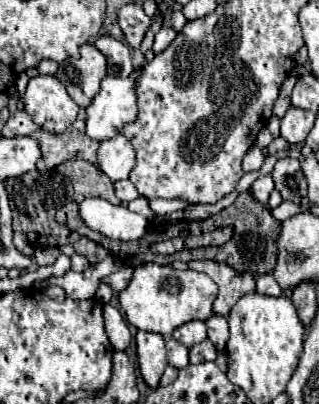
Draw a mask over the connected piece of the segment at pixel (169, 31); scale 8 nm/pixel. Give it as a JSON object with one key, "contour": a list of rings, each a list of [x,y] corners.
{"contour":[[[163,26],[157,34],[155,34],[155,44],[153,44],[153,52],[155,54],[159,54],[159,52],[163,52],[173,40],[175,40],[175,36],[177,36],[177,32],[173,30],[173,28],[169,28],[169,26]]]}

